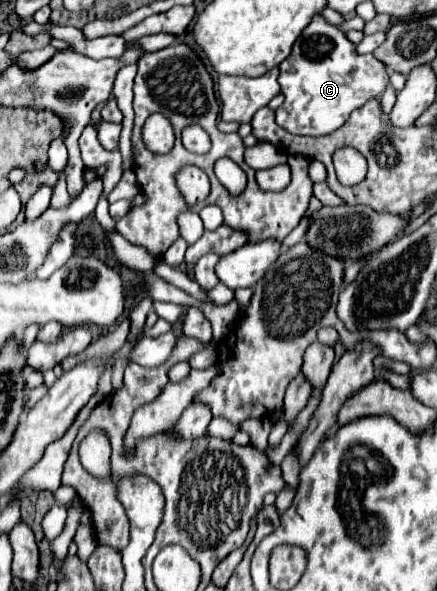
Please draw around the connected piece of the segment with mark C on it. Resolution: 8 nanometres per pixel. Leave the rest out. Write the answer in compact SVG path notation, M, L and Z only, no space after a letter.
M316 16L292 48L288 60L280 64L278 78L284 104L276 110L276 122L290 134L322 136L340 128L348 116L370 98L378 98L390 84L386 66L372 54L358 54L346 34Z

